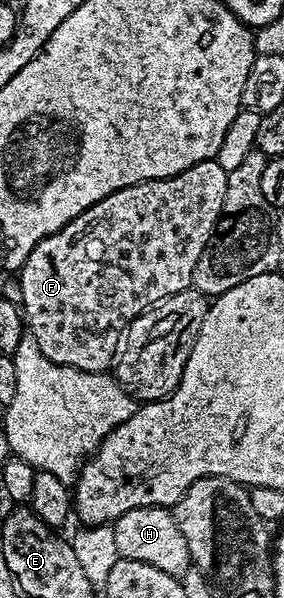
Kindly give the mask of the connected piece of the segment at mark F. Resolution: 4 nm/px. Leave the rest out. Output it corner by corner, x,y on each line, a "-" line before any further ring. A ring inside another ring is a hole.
215,158
203,160
170,178
143,180
114,190
66,226
42,238
18,270
19,303
40,353
64,368
107,373
129,322
160,301
192,287
194,266
198,266
220,217
227,177
228,172

